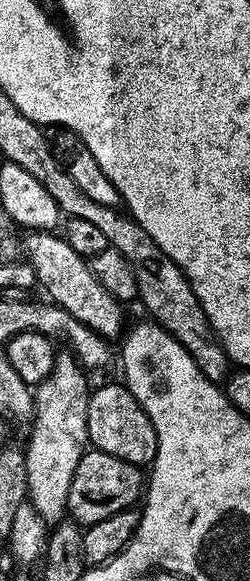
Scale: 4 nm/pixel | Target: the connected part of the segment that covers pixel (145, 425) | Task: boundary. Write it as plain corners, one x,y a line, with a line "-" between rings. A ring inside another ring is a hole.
126,383
103,384
90,393
88,398
88,438
92,449
100,448
103,456
121,458
136,466
154,465
155,455
159,449
157,430
153,430
153,422
149,414
133,398

